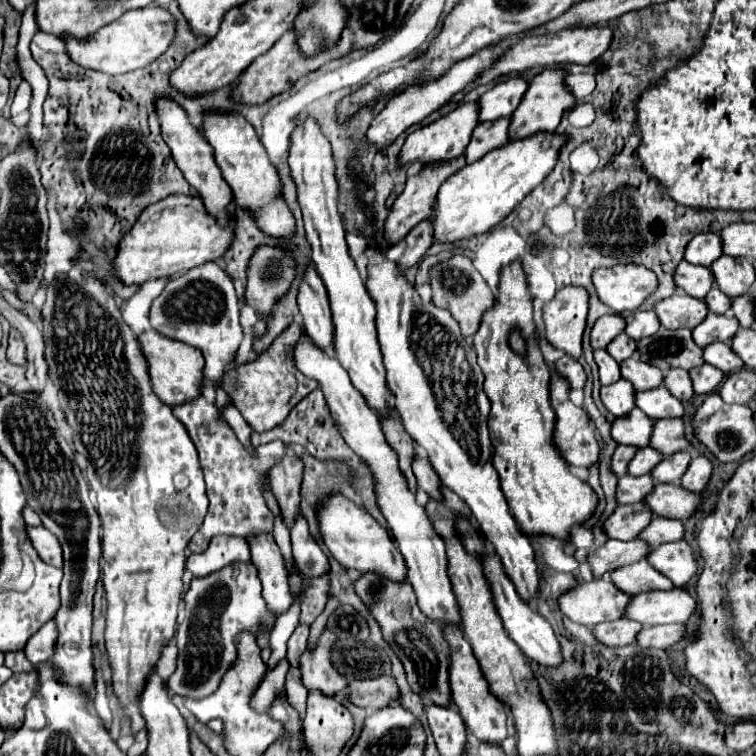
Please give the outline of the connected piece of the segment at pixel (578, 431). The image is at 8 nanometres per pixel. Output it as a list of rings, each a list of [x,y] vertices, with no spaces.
[[[551,368],[551,384],[549,384],[549,392],[551,392],[551,406],[557,414],[557,424],[555,424],[555,444],[559,446],[563,458],[571,464],[571,466],[579,466],[579,468],[591,468],[593,464],[597,464],[599,454],[601,454],[601,444],[595,438],[595,430],[591,426],[591,418],[589,414],[581,408],[575,406],[569,400],[569,380],[565,380],[565,376],[557,376],[555,368]]]

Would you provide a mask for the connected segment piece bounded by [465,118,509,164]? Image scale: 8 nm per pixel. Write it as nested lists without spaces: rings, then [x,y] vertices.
[[[501,118],[501,120],[479,124],[473,130],[473,138],[471,138],[471,142],[469,142],[467,150],[465,150],[467,164],[479,160],[489,150],[499,148],[505,142],[509,142],[509,118]]]

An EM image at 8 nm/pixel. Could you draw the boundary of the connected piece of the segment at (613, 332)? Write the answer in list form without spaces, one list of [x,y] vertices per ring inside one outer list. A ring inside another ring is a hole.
[[[619,314],[601,316],[591,330],[591,346],[593,348],[607,348],[609,342],[621,332],[625,332],[625,318],[623,316],[619,316]]]

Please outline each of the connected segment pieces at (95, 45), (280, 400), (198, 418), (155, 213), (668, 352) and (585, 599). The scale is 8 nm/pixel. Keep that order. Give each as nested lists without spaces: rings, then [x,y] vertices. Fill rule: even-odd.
[[[151,4],[149,8],[143,10],[125,12],[121,20],[115,20],[113,24],[101,28],[95,36],[89,36],[87,40],[65,36],[65,44],[71,60],[77,62],[79,66],[93,68],[105,74],[125,74],[149,66],[153,60],[157,60],[171,46],[175,38],[175,28],[177,28],[175,16],[167,8]]]
[[[293,322],[273,340],[273,344],[263,354],[257,356],[257,360],[227,370],[219,382],[239,408],[241,416],[255,432],[267,432],[281,424],[285,416],[289,416],[291,408],[317,388],[317,382],[297,372],[293,362],[293,346],[299,340],[301,332],[303,332],[301,322]]]
[[[197,396],[193,404],[183,404],[181,408],[173,408],[173,414],[187,428],[193,444],[197,446],[201,468],[205,472],[209,510],[199,528],[199,532],[189,542],[189,552],[203,552],[209,540],[217,534],[231,536],[249,536],[253,532],[271,532],[273,530],[273,514],[269,512],[263,496],[261,496],[261,476],[269,472],[273,464],[277,464],[285,454],[285,444],[281,440],[273,440],[265,446],[259,446],[255,456],[251,456],[239,444],[231,426],[223,416],[217,416],[217,406],[209,402],[205,396]]]
[[[173,194],[155,204],[149,204],[117,244],[117,256],[111,262],[113,276],[125,284],[143,284],[153,278],[173,276],[179,270],[191,270],[211,260],[219,260],[231,246],[235,224],[221,228],[213,216],[207,214],[203,200],[197,196]]]
[[[659,328],[657,334],[639,340],[637,352],[643,362],[649,362],[663,372],[669,372],[671,368],[691,370],[705,364],[701,356],[703,350],[693,342],[691,330],[687,328],[681,330]]]
[[[591,580],[579,584],[559,598],[561,612],[573,622],[585,626],[621,618],[625,604],[629,604],[629,594],[621,592],[609,580]]]

